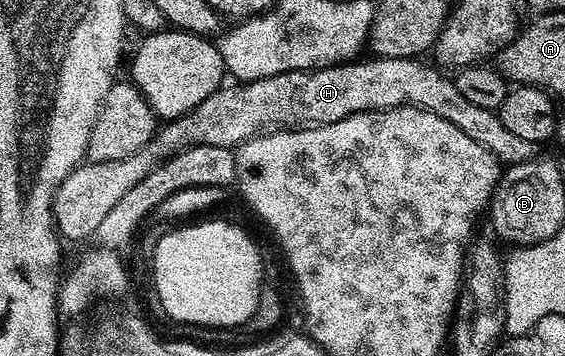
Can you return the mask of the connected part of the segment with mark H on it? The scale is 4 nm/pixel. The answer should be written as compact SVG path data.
M370 56L370 61L354 59L340 65L327 65L324 69L300 69L299 71L287 71L283 75L271 75L267 79L255 79L248 83L229 83L217 89L203 103L199 103L182 117L166 120L153 134L153 138L139 151L135 151L126 158L114 161L91 161L86 160L63 179L58 187L57 194L53 196L53 223L62 238L66 242L81 241L84 237L92 238L96 234L99 223L103 223L107 211L150 173L156 165L161 164L167 157L185 149L188 145L228 145L235 147L242 141L257 136L262 131L273 131L279 129L296 129L311 125L326 125L327 123L339 123L339 119L347 119L356 113L374 113L376 109L400 109L403 105L415 105L419 109L426 109L439 119L447 119L447 123L455 123L463 135L475 139L479 147L487 147L495 155L502 166L508 167L534 160L534 142L522 139L521 136L507 131L503 127L500 112L478 107L477 104L469 102L459 91L456 80L448 77L448 72L442 71L436 64L424 65L424 60L416 57L379 57Z

